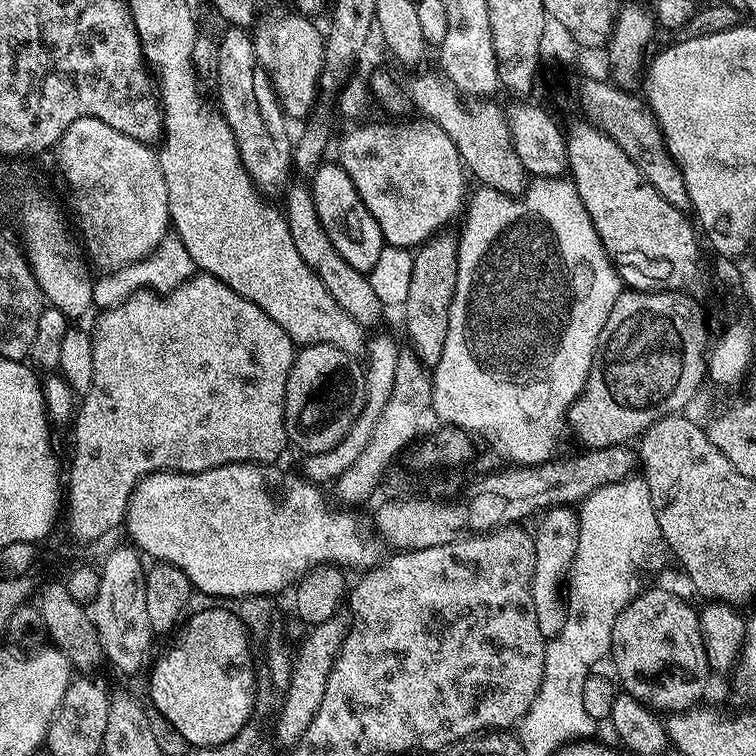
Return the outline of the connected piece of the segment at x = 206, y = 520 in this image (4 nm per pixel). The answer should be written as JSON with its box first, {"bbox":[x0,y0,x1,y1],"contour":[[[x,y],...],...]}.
{"bbox":[126,463,364,598],"contour":[[[275,463],[271,464],[223,464],[217,468],[211,468],[205,472],[154,472],[150,476],[144,477],[137,484],[132,496],[128,500],[128,510],[126,513],[126,529],[132,535],[131,543],[145,557],[153,556],[151,559],[156,562],[173,564],[178,566],[192,583],[193,589],[197,593],[205,592],[208,596],[248,596],[244,598],[259,598],[269,594],[279,594],[284,587],[295,585],[296,581],[313,568],[315,564],[335,564],[345,566],[352,564],[360,555],[364,548],[360,545],[360,536],[356,533],[356,524],[344,512],[330,512],[324,505],[324,496],[308,480],[299,480],[292,472],[283,472],[276,468]]]}

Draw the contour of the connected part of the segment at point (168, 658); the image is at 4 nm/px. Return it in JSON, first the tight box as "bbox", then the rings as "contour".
{"bbox":[146,608,257,747],"contour":[[[204,608],[190,616],[176,645],[157,662],[146,696],[189,746],[216,747],[234,738],[252,717],[257,694],[252,646],[237,613]]]}

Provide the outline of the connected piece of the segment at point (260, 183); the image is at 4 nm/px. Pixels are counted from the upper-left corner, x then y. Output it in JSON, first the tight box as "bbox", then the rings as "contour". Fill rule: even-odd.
{"bbox":[216,27,294,193],"contour":[[[229,27],[224,37],[219,37],[218,50],[218,74],[216,92],[220,96],[218,111],[230,126],[230,130],[236,139],[238,154],[242,158],[244,168],[248,177],[256,185],[261,193],[280,192],[283,193],[289,187],[288,175],[293,175],[294,165],[292,163],[293,137],[288,137],[288,124],[286,113],[281,108],[281,101],[276,98],[276,92],[272,89],[273,81],[268,71],[258,62],[258,54],[252,45],[251,35],[245,29]]]}

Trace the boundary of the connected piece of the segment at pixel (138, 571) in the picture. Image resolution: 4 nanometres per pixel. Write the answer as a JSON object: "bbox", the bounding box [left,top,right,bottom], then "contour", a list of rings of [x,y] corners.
{"bbox":[87,547,154,674],"contour":[[[131,547],[128,548],[116,549],[107,556],[104,564],[102,563],[98,594],[87,605],[87,616],[94,622],[95,629],[98,630],[99,642],[103,646],[105,659],[111,662],[118,671],[124,674],[134,674],[145,664],[148,658],[154,633],[150,626],[150,618],[147,617],[144,576],[146,570],[140,562],[139,553]]]}

